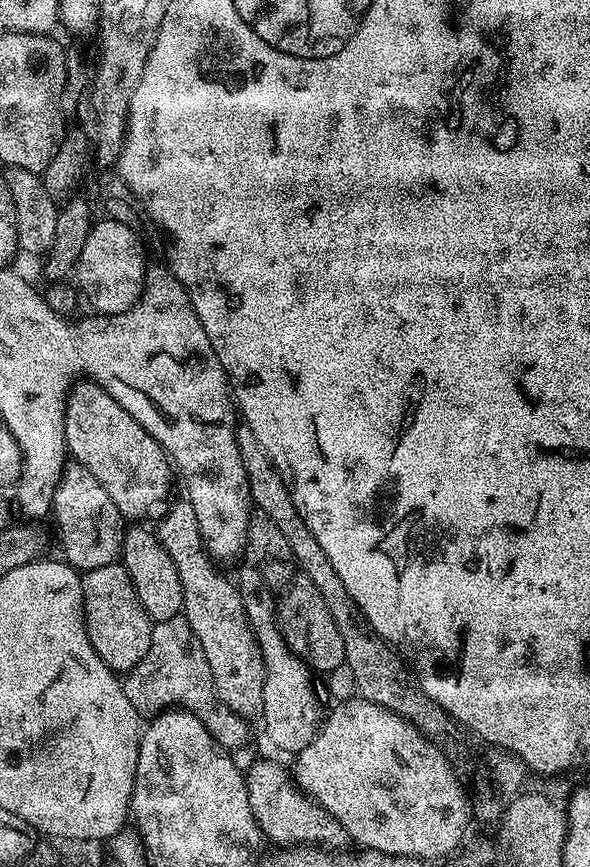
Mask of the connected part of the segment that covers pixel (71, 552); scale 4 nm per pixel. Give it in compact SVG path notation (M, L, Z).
M72 462L61 472L50 516L56 519L63 559L73 568L86 573L98 566L117 563L126 521L120 515L118 506L114 506L114 498L110 498L106 486L102 486L102 482L98 482L86 466Z

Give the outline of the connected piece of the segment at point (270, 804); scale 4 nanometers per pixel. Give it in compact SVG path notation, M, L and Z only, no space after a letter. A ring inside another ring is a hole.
M256 764L246 772L250 808L260 833L270 845L296 850L307 846L312 850L336 850L344 836L344 827L325 811L297 790L293 777L280 764Z

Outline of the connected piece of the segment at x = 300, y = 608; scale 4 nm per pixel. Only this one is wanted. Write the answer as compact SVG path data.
M293 575L291 584L279 593L276 601L276 623L288 643L288 649L295 656L303 658L304 663L317 673L329 674L336 667L345 664L342 634L338 634L338 626L334 626L334 618L330 615L322 594L318 594L318 586L314 586L308 576Z

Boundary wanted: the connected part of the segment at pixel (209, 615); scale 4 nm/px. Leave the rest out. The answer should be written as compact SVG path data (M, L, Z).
M184 506L180 516L165 514L160 517L154 531L166 554L170 554L170 562L174 562L174 570L178 570L178 578L182 582L182 598L184 599L184 611L182 615L190 622L198 642L202 642L202 650L206 650L206 662L210 662L210 674L214 674L214 686L216 687L217 701L223 707L238 713L245 718L259 717L264 711L264 687L268 672L264 669L264 659L259 642L252 625L249 624L240 592L235 583L228 580L219 572L217 561L213 559L204 546L204 536L198 526L198 514L190 506Z

